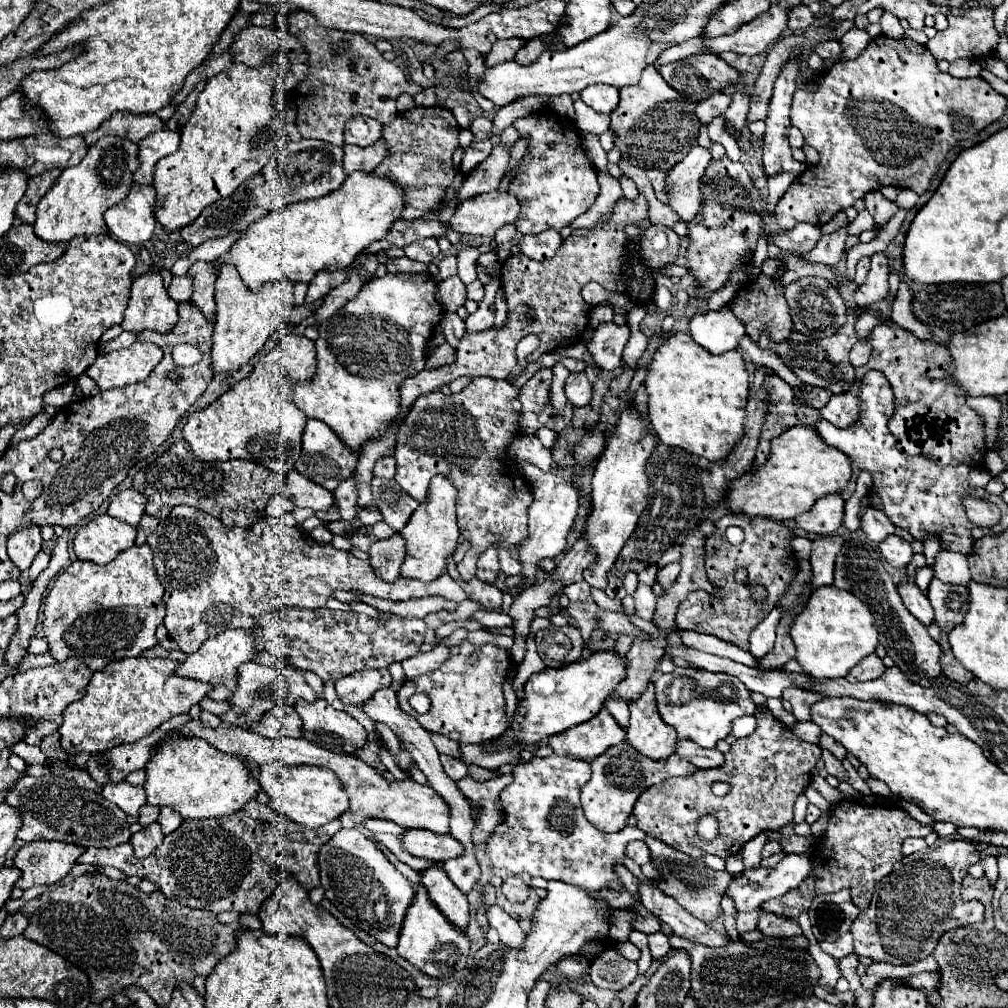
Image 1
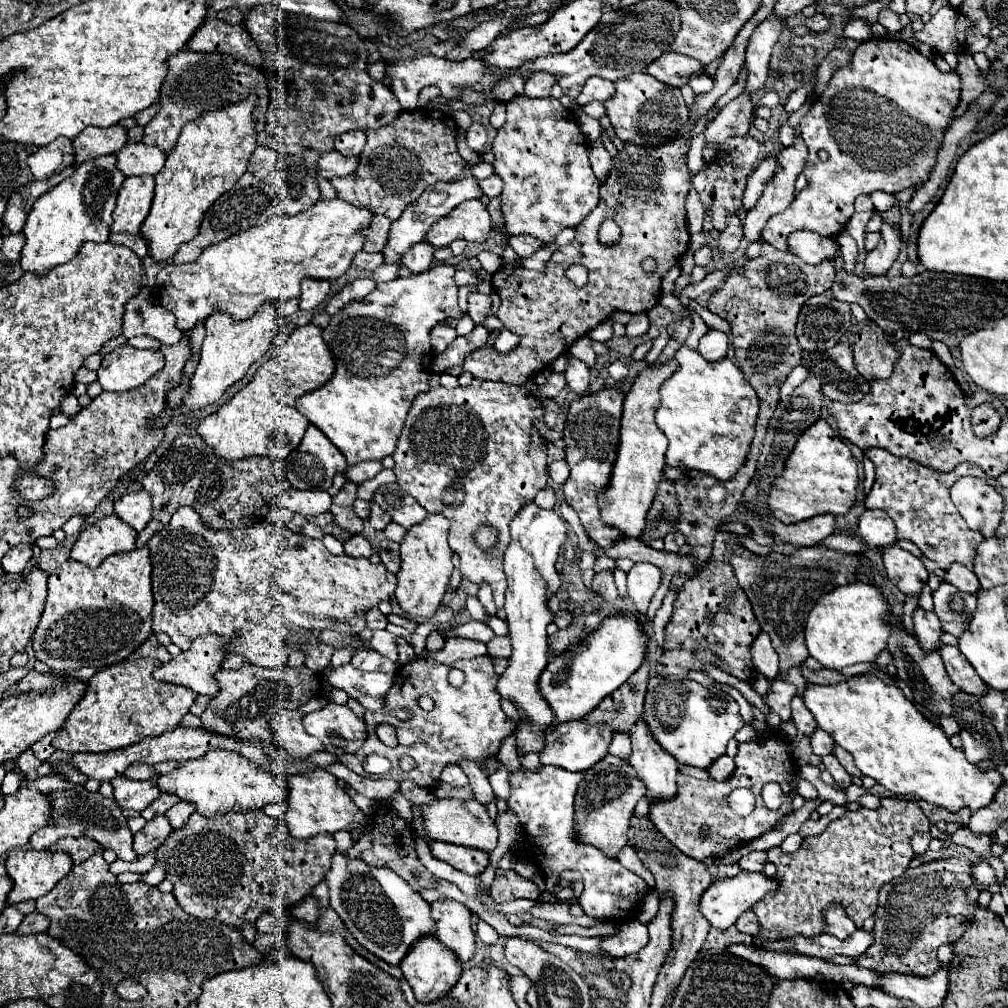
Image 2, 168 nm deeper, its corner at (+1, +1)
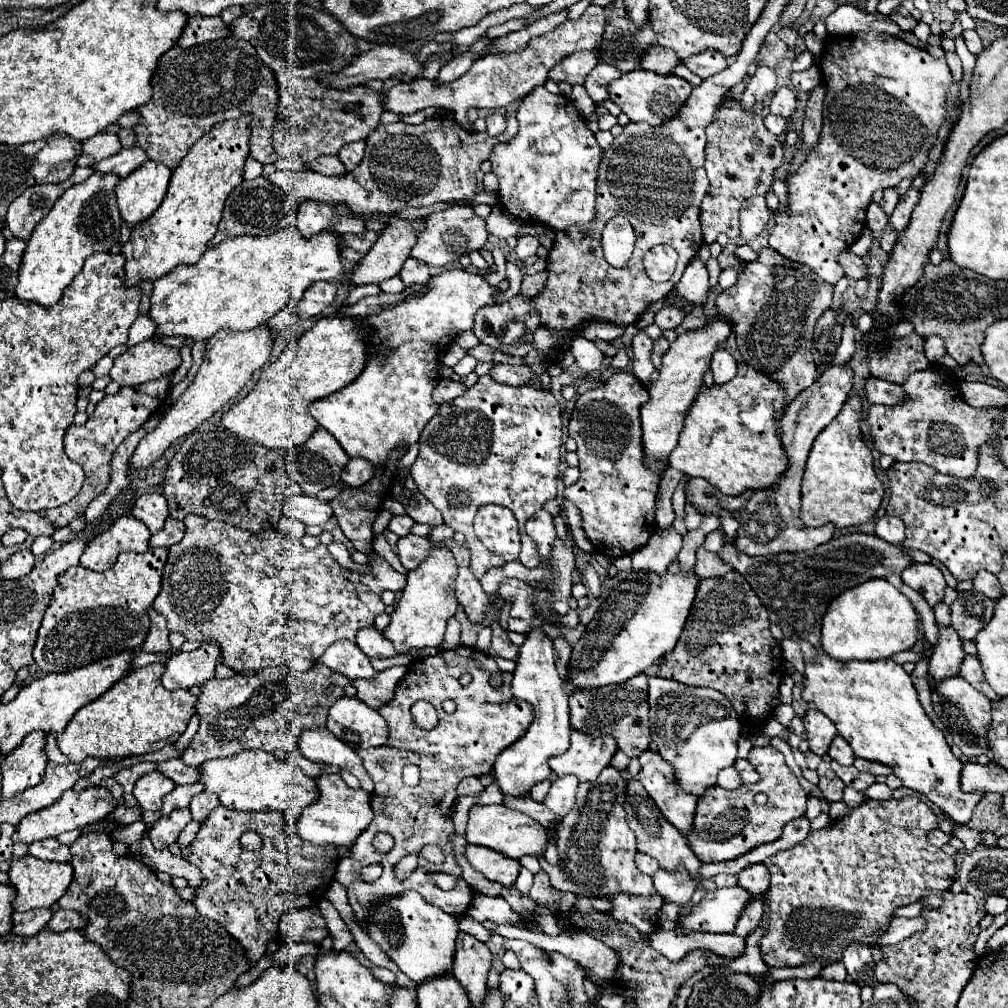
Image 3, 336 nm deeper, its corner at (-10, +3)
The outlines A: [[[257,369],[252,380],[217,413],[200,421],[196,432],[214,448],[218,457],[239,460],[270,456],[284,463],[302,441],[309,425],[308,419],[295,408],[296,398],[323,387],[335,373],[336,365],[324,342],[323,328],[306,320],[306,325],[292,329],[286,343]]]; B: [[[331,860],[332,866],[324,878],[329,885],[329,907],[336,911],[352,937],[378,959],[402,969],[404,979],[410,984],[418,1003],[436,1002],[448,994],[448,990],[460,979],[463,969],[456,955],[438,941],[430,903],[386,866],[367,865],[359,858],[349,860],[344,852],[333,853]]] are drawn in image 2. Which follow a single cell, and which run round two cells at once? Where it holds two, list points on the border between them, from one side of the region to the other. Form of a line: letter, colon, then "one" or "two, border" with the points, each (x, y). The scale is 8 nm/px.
A: one
B: two, border (436, 937), (430, 935), (421, 937), (399, 962), (399, 966)

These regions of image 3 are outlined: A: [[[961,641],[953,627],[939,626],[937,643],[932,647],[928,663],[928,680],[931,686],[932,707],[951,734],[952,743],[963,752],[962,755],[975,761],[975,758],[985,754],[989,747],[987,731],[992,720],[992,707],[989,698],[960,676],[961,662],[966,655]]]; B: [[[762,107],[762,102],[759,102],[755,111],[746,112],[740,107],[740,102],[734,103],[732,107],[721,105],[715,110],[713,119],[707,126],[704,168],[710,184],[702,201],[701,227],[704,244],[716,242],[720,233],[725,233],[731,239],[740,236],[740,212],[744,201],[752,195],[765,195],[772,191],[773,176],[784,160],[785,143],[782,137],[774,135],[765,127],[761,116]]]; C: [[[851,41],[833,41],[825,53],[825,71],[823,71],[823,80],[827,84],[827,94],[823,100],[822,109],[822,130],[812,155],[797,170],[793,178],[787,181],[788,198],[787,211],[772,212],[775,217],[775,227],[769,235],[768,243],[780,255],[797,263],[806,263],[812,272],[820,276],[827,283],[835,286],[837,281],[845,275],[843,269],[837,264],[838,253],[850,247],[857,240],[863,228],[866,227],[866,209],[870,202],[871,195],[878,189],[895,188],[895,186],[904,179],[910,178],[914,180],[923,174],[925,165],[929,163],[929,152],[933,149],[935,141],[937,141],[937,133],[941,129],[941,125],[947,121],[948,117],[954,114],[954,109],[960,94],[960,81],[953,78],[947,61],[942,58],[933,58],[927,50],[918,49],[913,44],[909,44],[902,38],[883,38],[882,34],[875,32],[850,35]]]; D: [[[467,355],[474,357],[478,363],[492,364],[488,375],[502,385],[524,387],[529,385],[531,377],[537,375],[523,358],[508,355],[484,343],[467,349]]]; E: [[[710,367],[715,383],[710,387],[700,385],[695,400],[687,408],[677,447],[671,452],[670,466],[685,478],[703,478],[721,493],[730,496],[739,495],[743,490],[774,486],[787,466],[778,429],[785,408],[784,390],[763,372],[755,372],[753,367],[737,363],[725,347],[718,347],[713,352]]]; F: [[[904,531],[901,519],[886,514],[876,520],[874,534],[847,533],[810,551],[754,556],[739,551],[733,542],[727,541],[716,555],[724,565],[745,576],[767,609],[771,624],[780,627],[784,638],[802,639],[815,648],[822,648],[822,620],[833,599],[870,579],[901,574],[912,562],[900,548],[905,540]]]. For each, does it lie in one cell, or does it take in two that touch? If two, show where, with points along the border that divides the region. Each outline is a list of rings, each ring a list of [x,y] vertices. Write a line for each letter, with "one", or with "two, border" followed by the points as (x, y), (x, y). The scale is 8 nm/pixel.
A: two, border (959, 675), (947, 676), (931, 686)
B: one
C: one
D: two, border (524, 362), (507, 362), (491, 363)
E: two, border (739, 363), (735, 373), (729, 380), (721, 383), (715, 382)
F: two, border (873, 534), (886, 540), (899, 546)

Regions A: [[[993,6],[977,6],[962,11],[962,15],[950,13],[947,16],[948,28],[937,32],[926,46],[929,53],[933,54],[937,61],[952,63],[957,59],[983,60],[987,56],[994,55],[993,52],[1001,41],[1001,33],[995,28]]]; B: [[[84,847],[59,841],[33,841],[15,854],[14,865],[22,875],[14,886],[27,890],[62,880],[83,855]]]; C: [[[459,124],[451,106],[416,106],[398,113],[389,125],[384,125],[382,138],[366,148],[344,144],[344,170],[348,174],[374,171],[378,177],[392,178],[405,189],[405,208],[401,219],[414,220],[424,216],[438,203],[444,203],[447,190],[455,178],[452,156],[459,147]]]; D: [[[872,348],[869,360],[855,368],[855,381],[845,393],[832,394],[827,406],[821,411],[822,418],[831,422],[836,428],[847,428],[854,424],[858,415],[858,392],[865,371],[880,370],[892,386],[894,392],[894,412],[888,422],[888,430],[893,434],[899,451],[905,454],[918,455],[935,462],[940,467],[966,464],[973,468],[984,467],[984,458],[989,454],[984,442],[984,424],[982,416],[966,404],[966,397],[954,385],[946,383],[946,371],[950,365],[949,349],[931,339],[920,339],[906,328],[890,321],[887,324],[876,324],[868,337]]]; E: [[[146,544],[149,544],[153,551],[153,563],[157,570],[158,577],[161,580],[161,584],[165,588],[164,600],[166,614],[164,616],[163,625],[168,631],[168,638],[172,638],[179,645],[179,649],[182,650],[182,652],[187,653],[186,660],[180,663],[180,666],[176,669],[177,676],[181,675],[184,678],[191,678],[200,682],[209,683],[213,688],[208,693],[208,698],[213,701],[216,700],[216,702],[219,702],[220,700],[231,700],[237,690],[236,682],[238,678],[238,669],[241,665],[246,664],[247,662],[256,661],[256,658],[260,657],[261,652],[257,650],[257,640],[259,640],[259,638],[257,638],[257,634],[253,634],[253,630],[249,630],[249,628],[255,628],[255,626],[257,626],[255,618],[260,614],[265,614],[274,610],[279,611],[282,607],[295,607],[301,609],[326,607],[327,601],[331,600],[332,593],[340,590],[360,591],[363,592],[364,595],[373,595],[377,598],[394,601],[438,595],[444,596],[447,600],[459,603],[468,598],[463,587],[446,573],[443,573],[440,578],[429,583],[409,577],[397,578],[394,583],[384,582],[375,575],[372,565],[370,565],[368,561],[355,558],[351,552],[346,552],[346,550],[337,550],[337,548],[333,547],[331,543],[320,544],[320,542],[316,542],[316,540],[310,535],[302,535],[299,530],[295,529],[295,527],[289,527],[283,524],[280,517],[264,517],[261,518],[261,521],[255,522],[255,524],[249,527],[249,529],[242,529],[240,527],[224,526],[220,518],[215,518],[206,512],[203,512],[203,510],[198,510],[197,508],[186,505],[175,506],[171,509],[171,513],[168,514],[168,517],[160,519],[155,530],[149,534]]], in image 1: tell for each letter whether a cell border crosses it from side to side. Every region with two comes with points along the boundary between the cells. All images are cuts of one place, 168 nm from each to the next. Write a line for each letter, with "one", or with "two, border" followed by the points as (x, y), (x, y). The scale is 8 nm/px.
A: one
B: one
C: two, border (382, 137), (387, 146), (387, 151), (374, 170)
D: one
E: two, border (248, 630), (242, 627), (224, 629), (216, 635), (209, 637), (197, 649), (187, 655)

